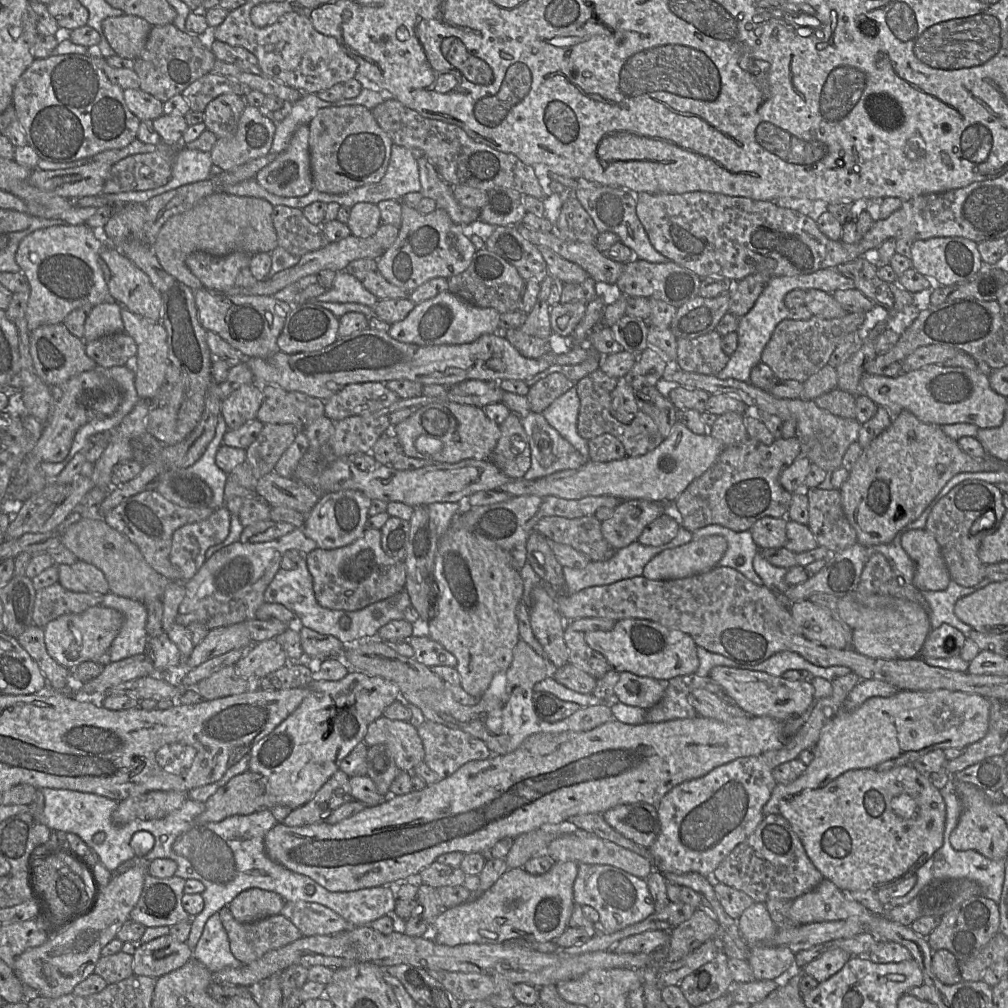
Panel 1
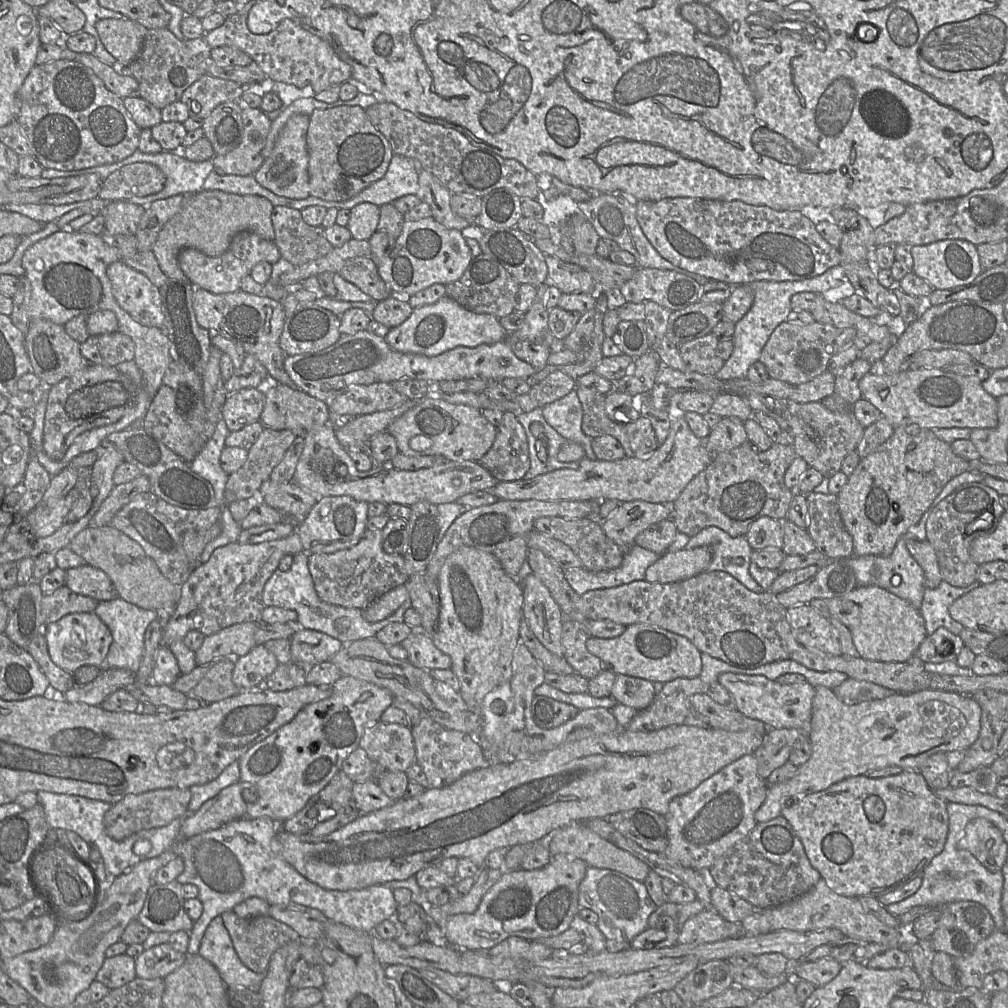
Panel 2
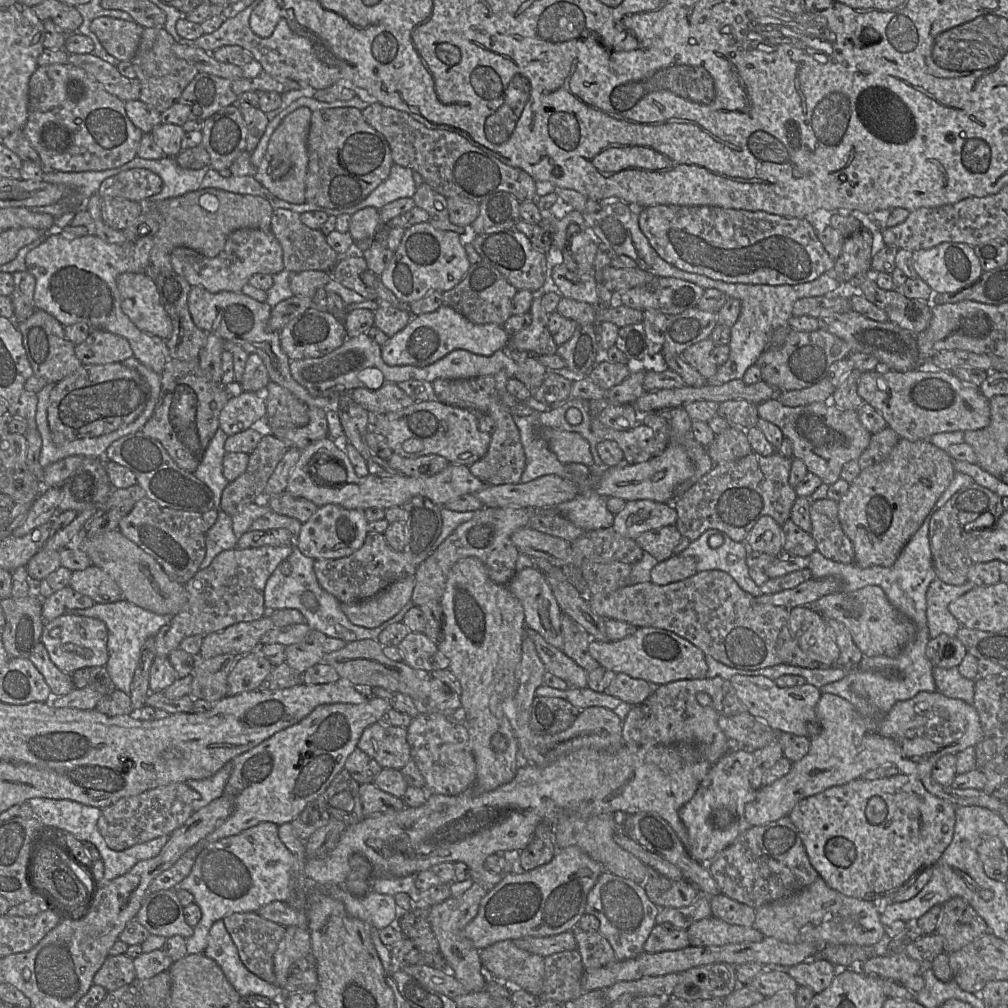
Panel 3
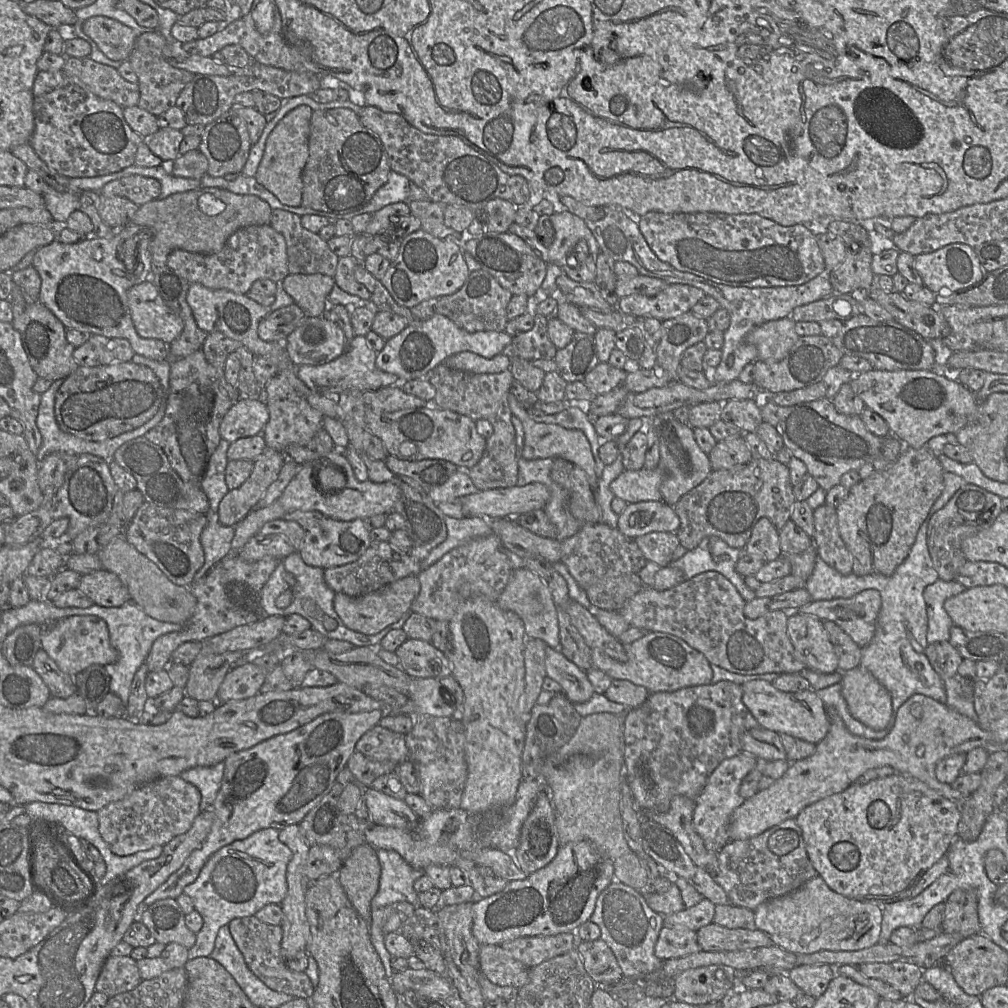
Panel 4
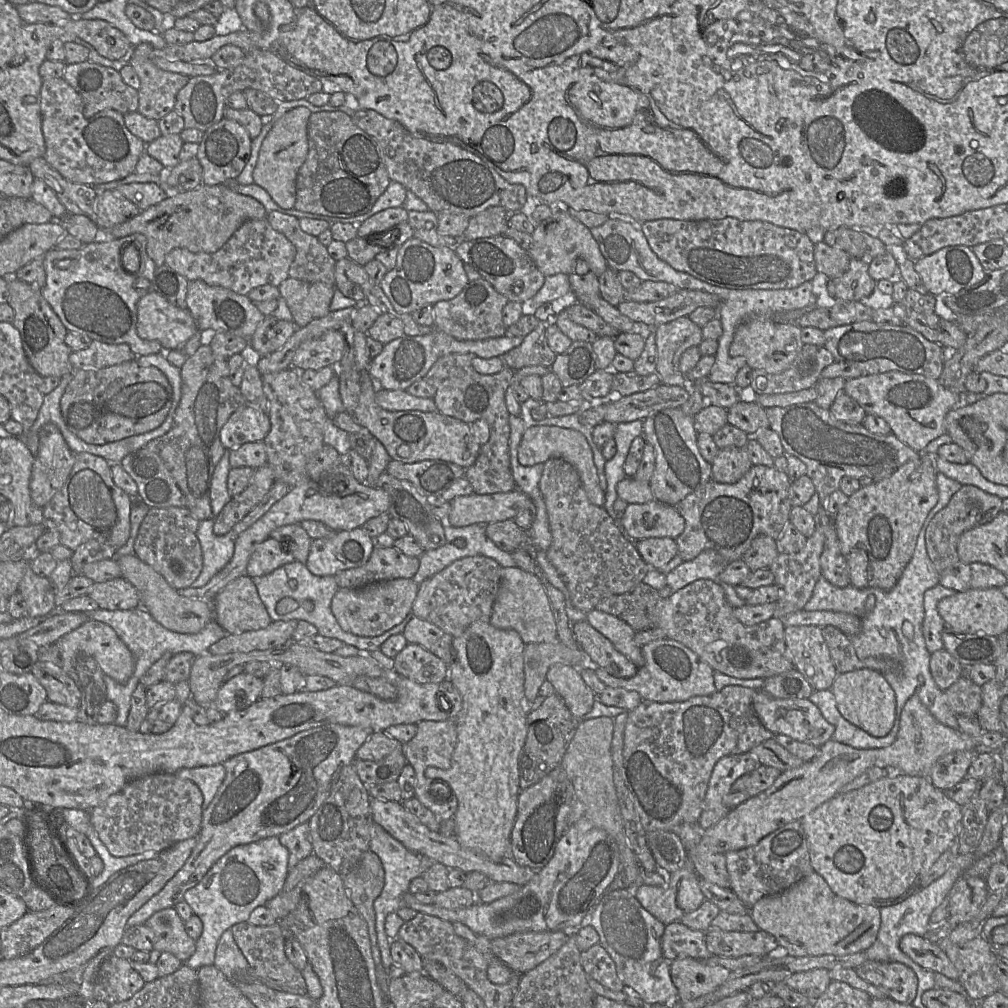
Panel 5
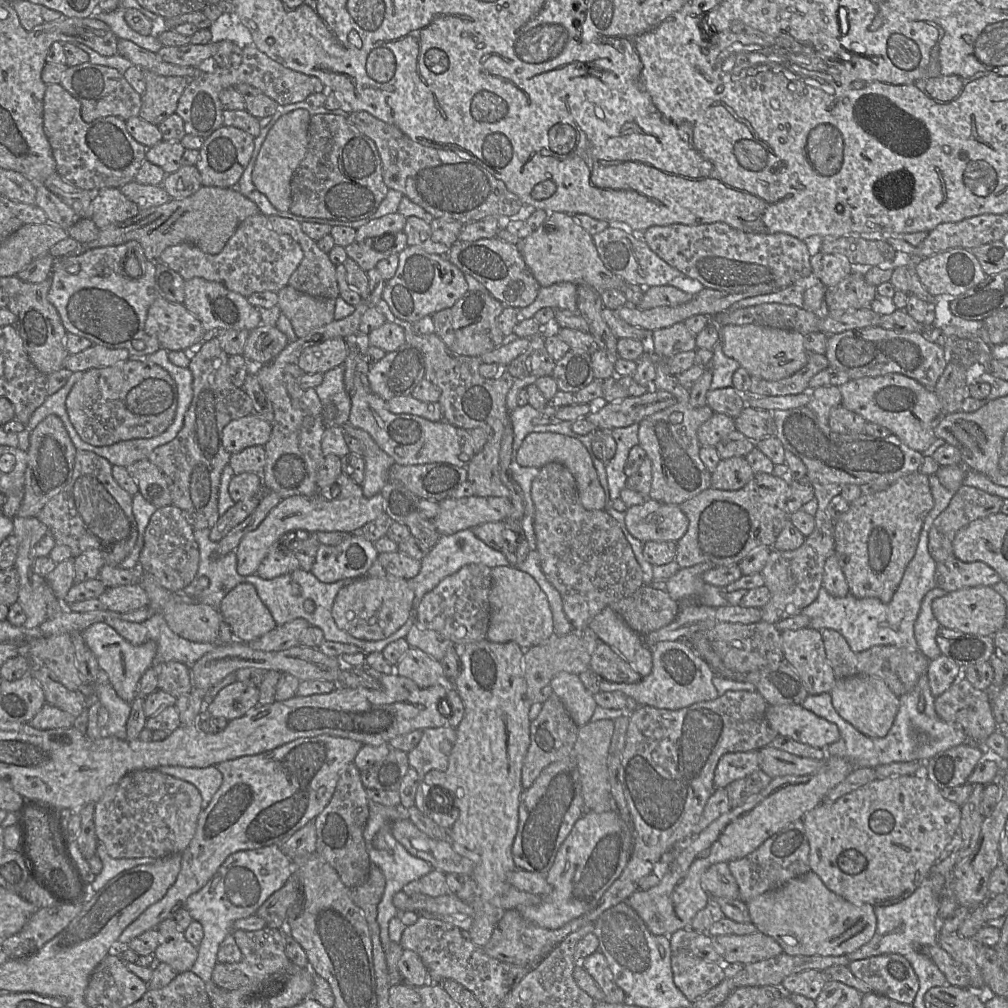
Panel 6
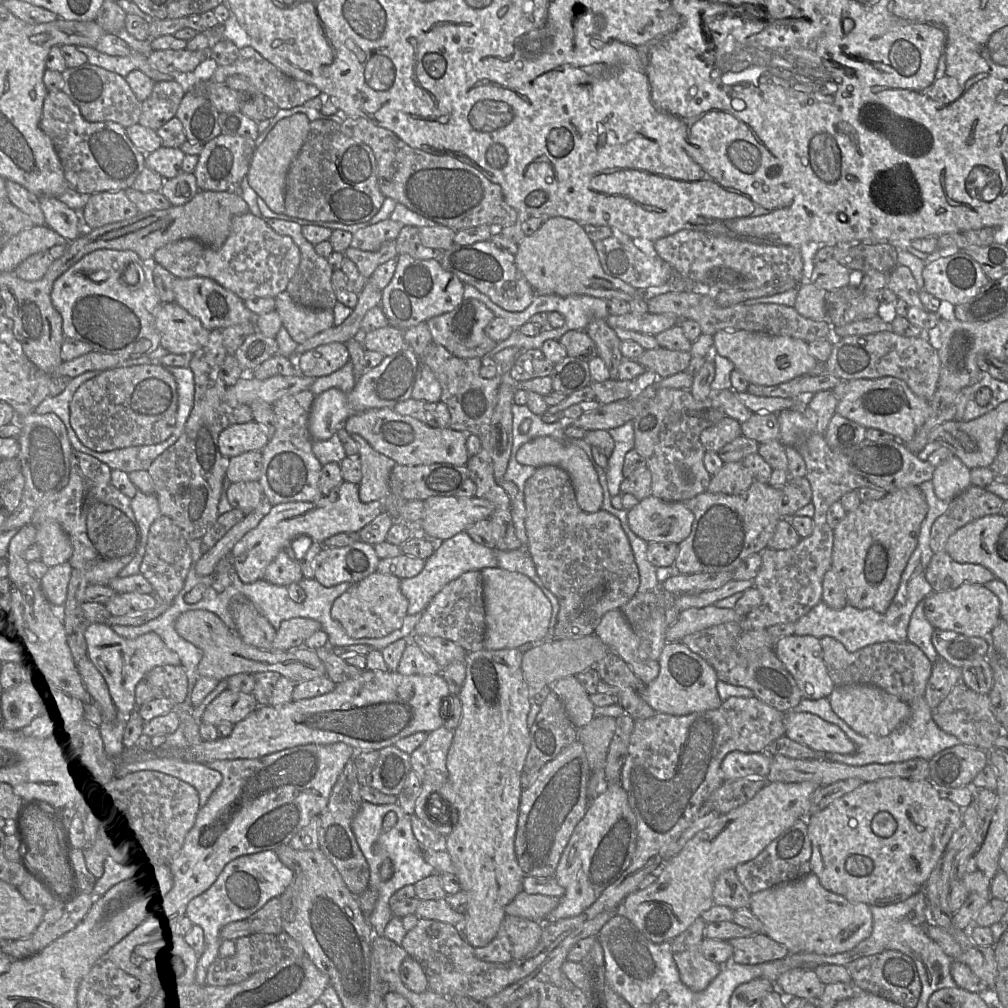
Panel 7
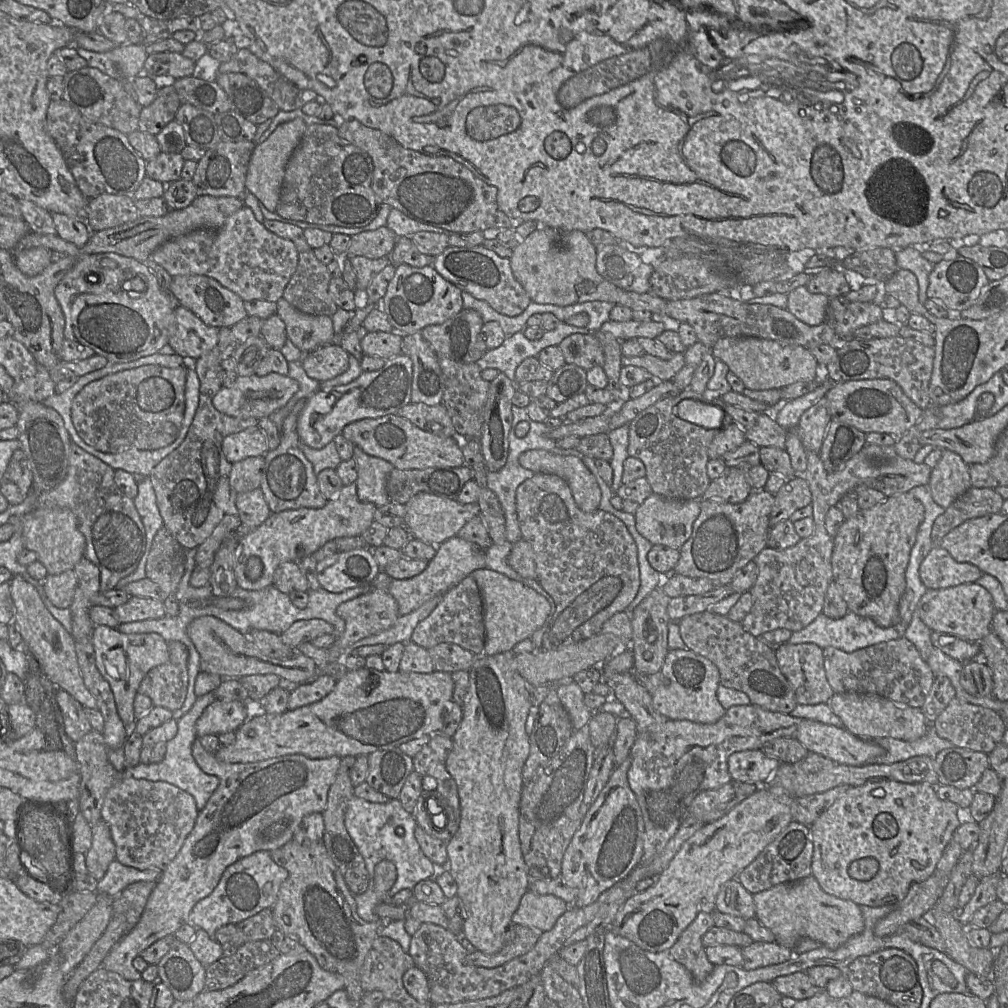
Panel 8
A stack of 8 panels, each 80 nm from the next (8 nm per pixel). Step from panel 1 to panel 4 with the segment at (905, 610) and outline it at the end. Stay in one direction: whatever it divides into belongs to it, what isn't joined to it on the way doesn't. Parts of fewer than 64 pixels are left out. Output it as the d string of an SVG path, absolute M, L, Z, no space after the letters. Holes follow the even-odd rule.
M866 589L850 598L814 600L792 612L835 622L862 648L874 636L881 605L880 592Z

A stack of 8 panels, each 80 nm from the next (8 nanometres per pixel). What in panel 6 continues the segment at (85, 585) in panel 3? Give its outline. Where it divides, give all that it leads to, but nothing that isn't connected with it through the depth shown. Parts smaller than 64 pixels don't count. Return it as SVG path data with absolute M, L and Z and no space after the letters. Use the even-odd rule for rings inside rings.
M139 584L108 587L98 600L109 610L120 614L148 607L149 599Z

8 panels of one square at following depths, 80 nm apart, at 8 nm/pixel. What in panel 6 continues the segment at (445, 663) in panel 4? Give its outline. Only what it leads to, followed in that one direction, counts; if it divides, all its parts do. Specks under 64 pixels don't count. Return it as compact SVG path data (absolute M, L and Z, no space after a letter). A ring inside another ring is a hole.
M409 647L396 664L395 673L413 680L420 688L444 683L441 661L414 647Z

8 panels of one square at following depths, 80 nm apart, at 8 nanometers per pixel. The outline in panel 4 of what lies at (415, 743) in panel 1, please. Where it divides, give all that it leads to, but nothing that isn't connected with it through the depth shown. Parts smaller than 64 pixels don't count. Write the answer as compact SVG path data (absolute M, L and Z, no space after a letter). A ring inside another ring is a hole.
M380 724L358 740L355 750L373 761L391 761L399 765L407 759L405 735Z

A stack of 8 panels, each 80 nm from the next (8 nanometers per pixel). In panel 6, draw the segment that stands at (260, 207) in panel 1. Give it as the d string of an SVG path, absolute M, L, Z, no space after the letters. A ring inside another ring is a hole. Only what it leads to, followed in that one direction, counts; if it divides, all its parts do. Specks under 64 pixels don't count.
M202 186L184 199L171 199L160 206L141 210L138 215L121 223L100 229L98 237L81 245L81 250L116 246L128 241L137 241L146 258L159 262L161 253L168 247L190 243L208 254L218 254L246 218L261 213L258 206L235 188Z

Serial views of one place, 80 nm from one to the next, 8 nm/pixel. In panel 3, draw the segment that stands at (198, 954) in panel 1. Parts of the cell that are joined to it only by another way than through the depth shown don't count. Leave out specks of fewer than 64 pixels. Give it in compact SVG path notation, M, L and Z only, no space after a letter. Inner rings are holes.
M222 919L211 926L203 954L220 966L241 997L261 995L272 1001L282 1000L284 995L280 987L262 980L244 966Z

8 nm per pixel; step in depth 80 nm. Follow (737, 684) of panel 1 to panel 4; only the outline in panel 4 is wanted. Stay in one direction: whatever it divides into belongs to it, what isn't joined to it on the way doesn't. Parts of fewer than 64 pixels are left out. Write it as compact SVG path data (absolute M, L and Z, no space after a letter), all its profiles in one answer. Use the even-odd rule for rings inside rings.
M750 680L741 686L743 703L758 721L759 726L814 744L818 744L827 735L830 729L830 720L826 706L814 689L784 692L766 680Z

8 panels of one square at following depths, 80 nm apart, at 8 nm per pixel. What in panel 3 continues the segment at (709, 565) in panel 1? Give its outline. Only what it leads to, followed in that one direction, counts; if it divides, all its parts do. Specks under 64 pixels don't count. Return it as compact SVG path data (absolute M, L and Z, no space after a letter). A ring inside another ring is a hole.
M674 554L653 567L650 573L650 581L657 585L678 582L698 573L696 566L697 561L694 557Z

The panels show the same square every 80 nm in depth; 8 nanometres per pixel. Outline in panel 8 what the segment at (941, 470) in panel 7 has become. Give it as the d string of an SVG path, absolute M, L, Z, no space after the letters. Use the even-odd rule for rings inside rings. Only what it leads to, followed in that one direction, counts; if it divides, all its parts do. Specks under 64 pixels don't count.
M943 449L941 459L932 468L929 485L934 501L947 508L972 486L969 465L959 454Z

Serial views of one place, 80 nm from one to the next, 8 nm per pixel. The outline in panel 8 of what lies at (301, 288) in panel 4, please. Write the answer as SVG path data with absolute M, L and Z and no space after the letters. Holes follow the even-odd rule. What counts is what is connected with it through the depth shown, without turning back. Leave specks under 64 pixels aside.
M283 297L276 302L276 307L276 314L285 324L288 339L304 354L335 343L336 335L331 317L300 312Z

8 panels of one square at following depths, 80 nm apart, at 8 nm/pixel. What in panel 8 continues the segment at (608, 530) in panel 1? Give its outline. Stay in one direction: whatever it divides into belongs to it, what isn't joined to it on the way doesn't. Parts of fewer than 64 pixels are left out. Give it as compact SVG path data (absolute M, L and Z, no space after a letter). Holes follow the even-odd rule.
M652 493L637 508L634 516L638 532L650 541L653 545L665 545L671 548L680 549L690 538L693 524L700 514L700 500L678 500L664 498Z

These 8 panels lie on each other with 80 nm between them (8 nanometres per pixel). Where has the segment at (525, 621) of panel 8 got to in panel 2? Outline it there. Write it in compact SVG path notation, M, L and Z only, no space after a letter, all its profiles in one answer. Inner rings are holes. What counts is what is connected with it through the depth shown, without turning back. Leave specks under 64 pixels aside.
M534 574L521 583L523 590L523 617L537 639L553 654L564 657L562 625L564 615L549 589Z

